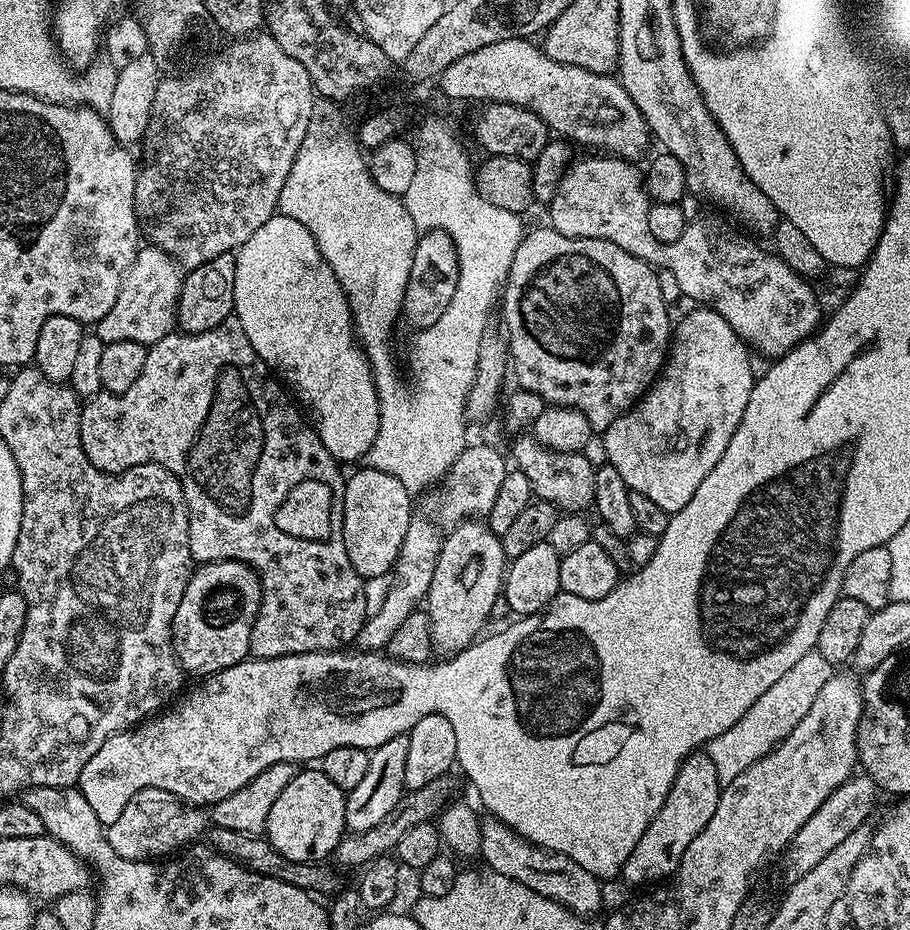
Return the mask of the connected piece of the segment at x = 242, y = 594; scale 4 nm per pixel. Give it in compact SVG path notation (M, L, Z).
M237 560L200 564L188 580L186 594L182 594L182 602L178 602L172 623L172 649L176 651L181 669L185 673L193 672L196 678L203 678L242 662L249 655L250 630L259 609L260 577L248 565Z

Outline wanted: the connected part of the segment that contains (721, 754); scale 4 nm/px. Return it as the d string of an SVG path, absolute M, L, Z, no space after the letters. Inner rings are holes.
M819 650L808 652L798 658L798 662L794 662L794 666L790 666L790 670L786 670L786 674L782 674L782 678L778 678L778 682L774 682L774 686L770 686L770 690L766 690L766 694L762 694L762 698L758 698L758 702L754 702L754 706L750 706L750 710L746 710L746 714L742 714L734 726L730 726L730 730L710 741L706 751L714 762L714 770L718 770L721 785L734 782L742 770L754 766L754 762L773 752L788 737L790 730L794 730L794 726L806 718L806 710L814 706L818 690L826 686L833 674L833 664L826 662Z

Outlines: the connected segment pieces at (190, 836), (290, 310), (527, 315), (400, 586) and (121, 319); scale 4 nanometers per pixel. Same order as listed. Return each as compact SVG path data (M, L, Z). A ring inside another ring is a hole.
M143 788L126 802L117 821L107 825L106 834L110 846L113 846L119 857L128 861L149 860L165 857L187 847L186 844L196 839L209 822L205 809L173 796L162 795L156 788Z
M279 214L274 215L262 226L258 226L258 230L254 230L254 234L250 234L250 238L238 249L235 253L235 257L234 319L246 334L246 338L250 338L250 346L254 346L254 350L257 354L267 362L273 373L291 389L294 396L294 391L296 391L297 397L295 396L295 399L299 401L305 409L308 407L309 410L317 416L317 420L314 420L316 433L320 436L322 446L326 446L326 450L330 450L330 454L334 459L337 462L345 462L344 460L363 461L368 455L370 446L374 446L374 438L378 434L378 426L380 425L380 399L376 393L376 383L372 380L372 365L369 364L367 356L365 356L363 351L358 347L358 341L354 335L352 308L349 307L348 300L344 297L344 291L338 282L338 278L334 274L334 270L330 270L330 266L322 258L322 254L314 242L310 230L306 230L306 226L302 226L300 220Z
M551 226L525 231L524 239L514 254L513 264L509 268L508 279L502 288L502 300L504 298L504 324L506 339L510 353L510 368L516 371L516 380L521 389L526 392L537 392L549 405L562 408L576 408L590 422L594 430L603 430L627 412L649 388L664 366L670 347L670 337L674 331L674 324L667 318L666 303L663 302L662 289L659 286L657 269L647 264L645 260L634 258L622 246L614 246L614 242L595 240L594 238L582 238L575 240L566 234L557 232Z
M420 514L413 515L410 527L406 530L406 538L402 542L400 556L396 559L394 575L391 577L391 588L385 598L385 605L373 611L364 621L362 630L358 630L354 641L356 652L375 652L387 649L394 630L410 618L425 603L430 590L430 578L434 578L434 566L440 553L442 534Z
M144 246L139 249L126 274L122 278L122 286L118 290L118 299L114 306L110 306L110 314L106 314L94 325L94 334L105 344L114 342L138 342L145 346L158 343L162 338L173 335L177 327L176 307L180 301L180 286L182 283L182 272L171 256L161 251L160 248Z

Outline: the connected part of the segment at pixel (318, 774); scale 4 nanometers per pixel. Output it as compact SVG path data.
M319 770L313 772L297 771L296 776L278 794L278 802L270 806L270 818L266 829L266 839L274 850L298 863L324 862L333 855L339 842L346 835L344 826L344 805L346 794L326 774Z

